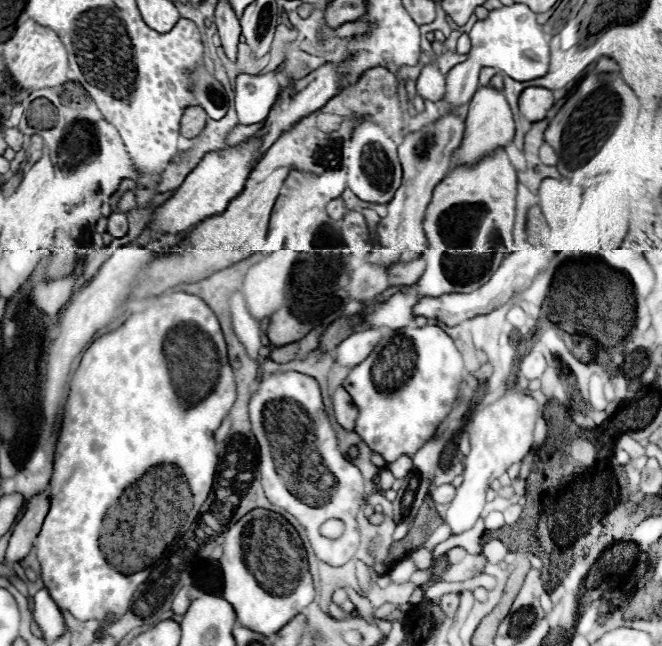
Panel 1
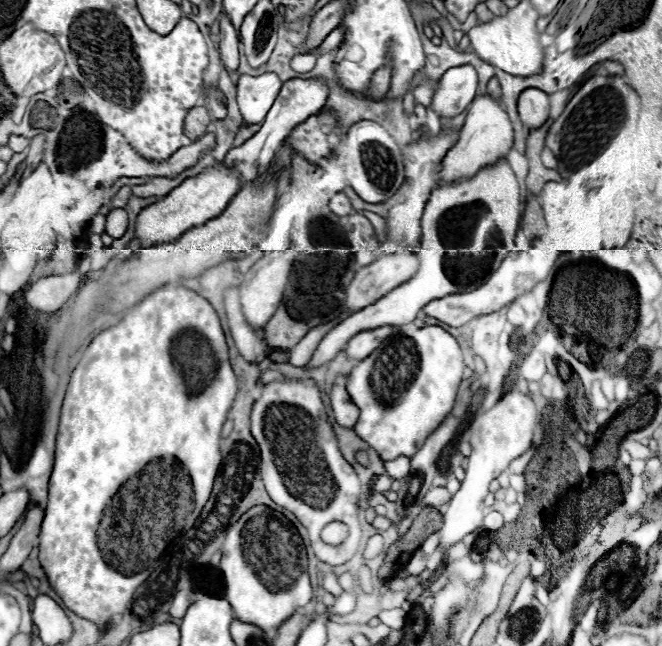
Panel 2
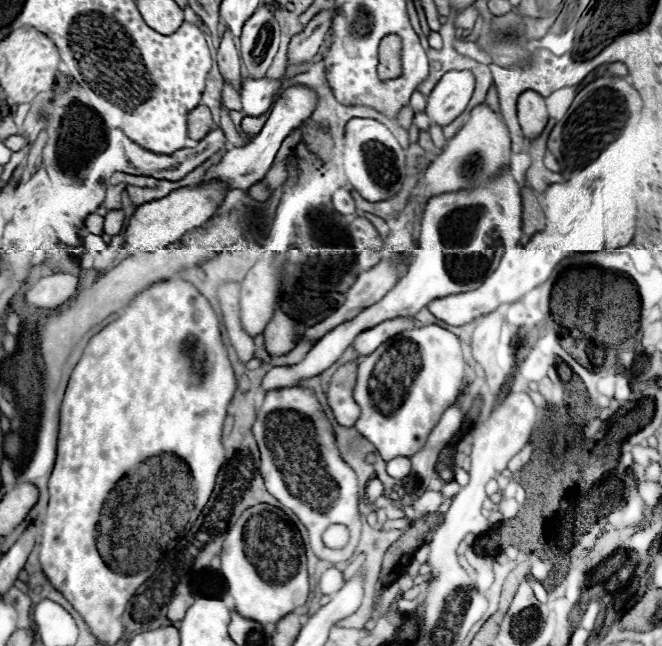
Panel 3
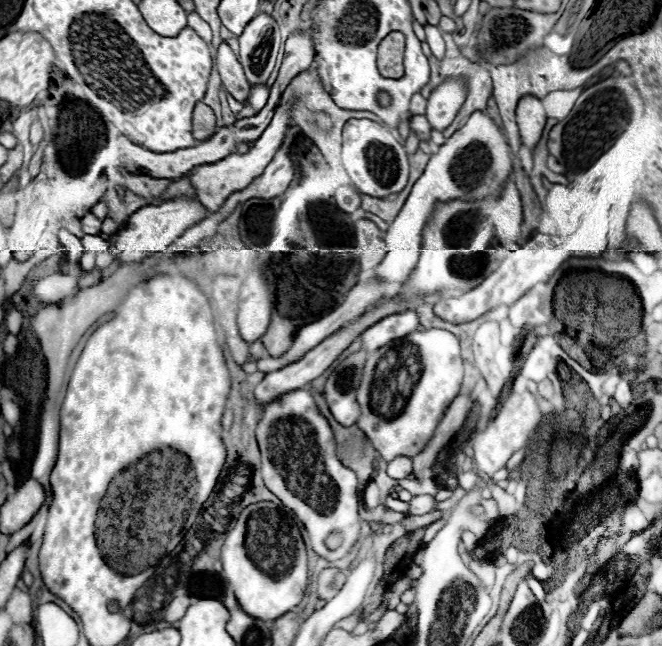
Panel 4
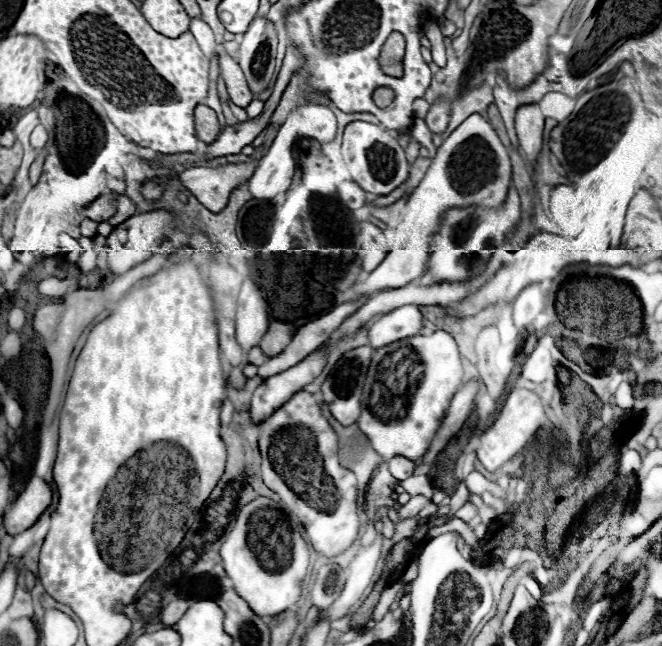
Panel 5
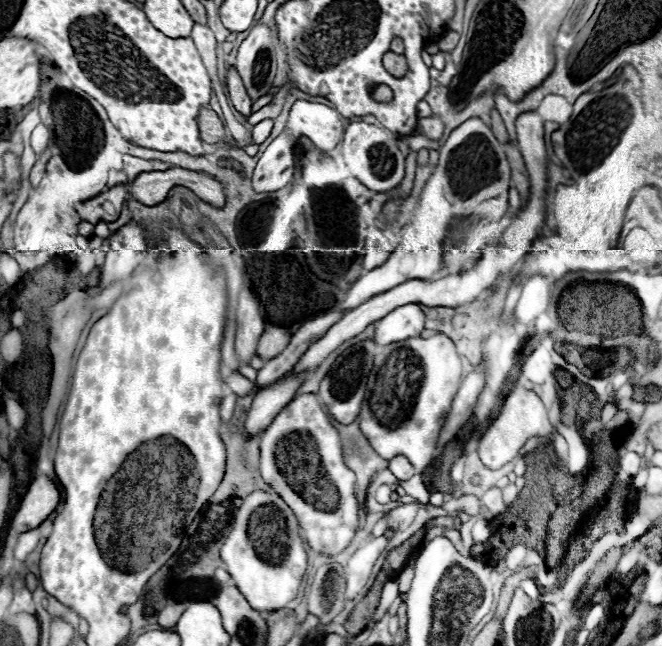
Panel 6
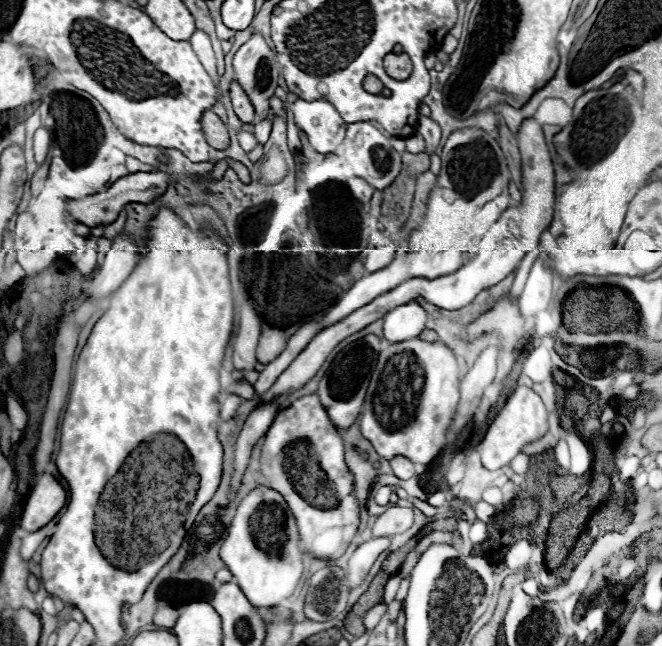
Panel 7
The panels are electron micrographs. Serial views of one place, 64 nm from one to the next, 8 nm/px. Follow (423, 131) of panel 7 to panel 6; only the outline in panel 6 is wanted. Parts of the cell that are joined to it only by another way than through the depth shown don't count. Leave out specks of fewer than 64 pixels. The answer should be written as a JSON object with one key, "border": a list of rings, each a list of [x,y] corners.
{"border":[[[428,116],[428,118],[420,118],[420,126],[424,130],[424,134],[430,138],[430,140],[438,140],[444,132],[444,122],[440,116]]]}

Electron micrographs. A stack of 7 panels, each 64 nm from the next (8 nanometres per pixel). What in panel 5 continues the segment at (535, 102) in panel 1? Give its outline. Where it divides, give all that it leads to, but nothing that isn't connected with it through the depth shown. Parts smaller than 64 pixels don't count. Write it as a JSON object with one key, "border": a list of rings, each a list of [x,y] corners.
{"border":[[[524,104],[516,112],[516,132],[520,140],[520,148],[526,152],[530,164],[536,164],[536,158],[542,148],[542,130],[544,130],[544,114],[538,104]]]}

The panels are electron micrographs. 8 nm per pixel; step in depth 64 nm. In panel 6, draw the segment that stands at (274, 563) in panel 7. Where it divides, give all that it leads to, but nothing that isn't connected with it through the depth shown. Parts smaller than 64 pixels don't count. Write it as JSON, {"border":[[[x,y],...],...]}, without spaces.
{"border":[[[266,492],[250,494],[238,508],[232,530],[224,542],[224,554],[220,548],[220,556],[238,590],[258,612],[286,608],[288,602],[296,598],[306,570],[306,550],[298,536],[298,520],[280,496]]]}

